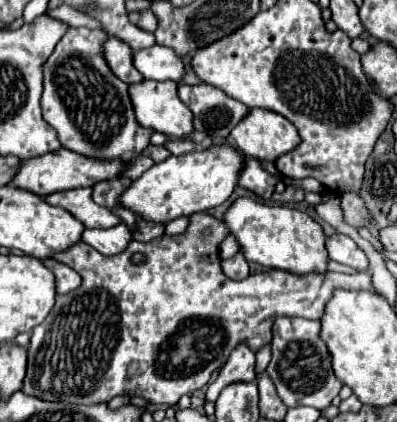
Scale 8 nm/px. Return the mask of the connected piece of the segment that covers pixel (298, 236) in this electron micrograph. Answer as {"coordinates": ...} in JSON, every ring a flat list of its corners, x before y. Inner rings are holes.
{"coordinates":[[238,197,224,213,222,221,230,229,230,235,236,237,240,251,248,263,258,263,300,275,326,271,326,235,322,227,304,211,284,205,262,205,250,197]]}

